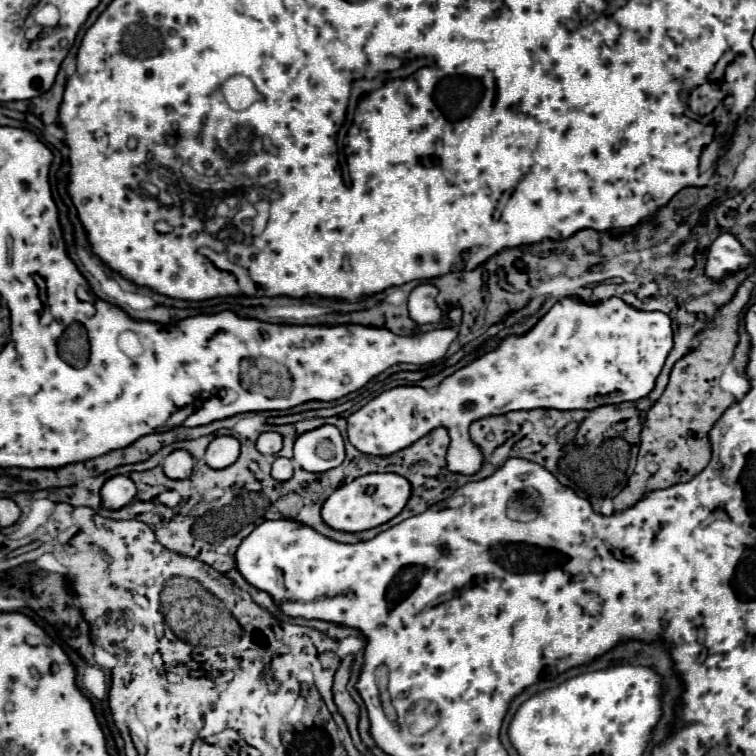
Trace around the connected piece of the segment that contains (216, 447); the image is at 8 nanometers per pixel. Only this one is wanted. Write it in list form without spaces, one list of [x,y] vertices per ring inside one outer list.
[[[220,435],[214,437],[212,443],[206,449],[204,461],[212,467],[212,469],[224,469],[228,465],[232,465],[240,455],[240,443],[236,437],[232,435]]]

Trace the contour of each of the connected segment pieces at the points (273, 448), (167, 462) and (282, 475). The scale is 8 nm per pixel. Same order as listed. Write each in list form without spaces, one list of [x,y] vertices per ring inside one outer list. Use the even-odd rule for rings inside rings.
[[[266,431],[258,437],[258,451],[262,455],[276,455],[282,449],[282,437],[276,431]]]
[[[176,449],[164,459],[162,467],[164,467],[166,477],[170,477],[170,479],[186,479],[194,469],[194,459],[192,459],[192,455],[188,451]]]
[[[276,457],[276,461],[272,463],[272,477],[278,481],[288,481],[292,477],[292,461],[286,457]]]

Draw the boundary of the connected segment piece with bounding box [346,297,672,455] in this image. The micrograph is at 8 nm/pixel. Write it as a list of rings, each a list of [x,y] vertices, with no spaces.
[[[574,297],[560,299],[552,309],[526,333],[508,335],[502,343],[482,357],[474,359],[470,365],[458,369],[446,377],[436,389],[426,391],[418,385],[400,385],[388,389],[366,403],[362,409],[352,413],[348,421],[350,443],[368,455],[392,455],[416,439],[424,437],[436,427],[446,427],[450,435],[456,435],[456,427],[468,427],[472,421],[486,415],[502,415],[516,409],[596,409],[608,403],[636,401],[646,397],[662,371],[662,365],[672,349],[672,329],[670,317],[660,311],[640,311],[624,303],[620,297],[610,297],[598,301],[598,305],[588,305],[576,301]]]

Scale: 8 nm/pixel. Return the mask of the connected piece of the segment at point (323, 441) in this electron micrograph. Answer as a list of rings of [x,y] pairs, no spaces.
[[[334,425],[302,433],[294,443],[294,461],[312,473],[338,467],[344,461],[344,439]]]

